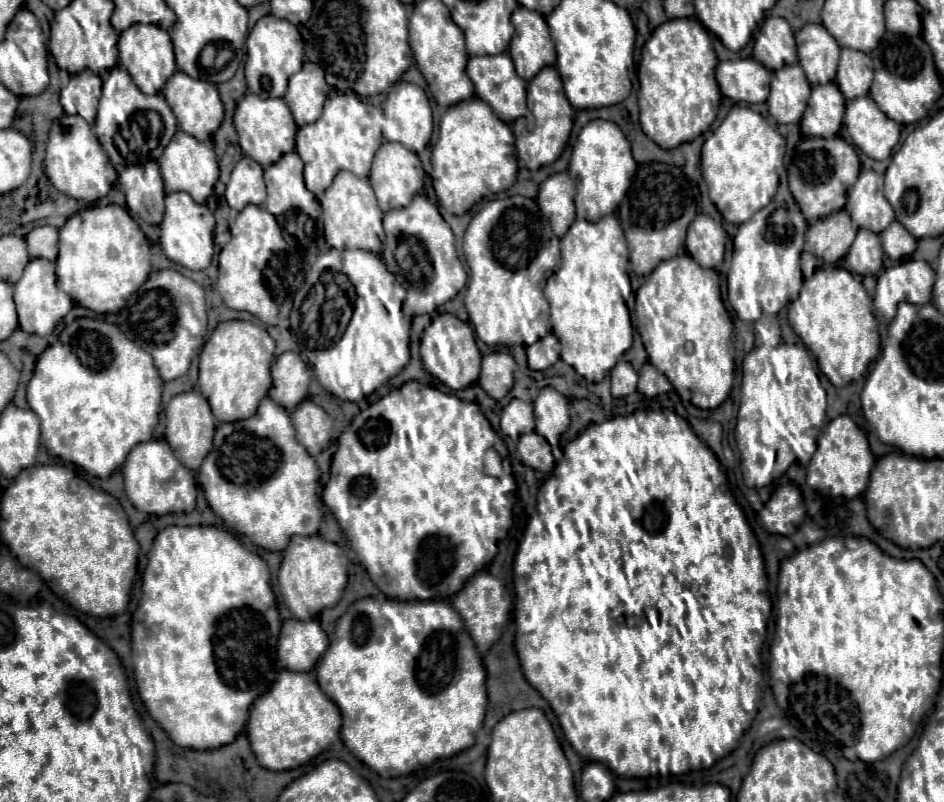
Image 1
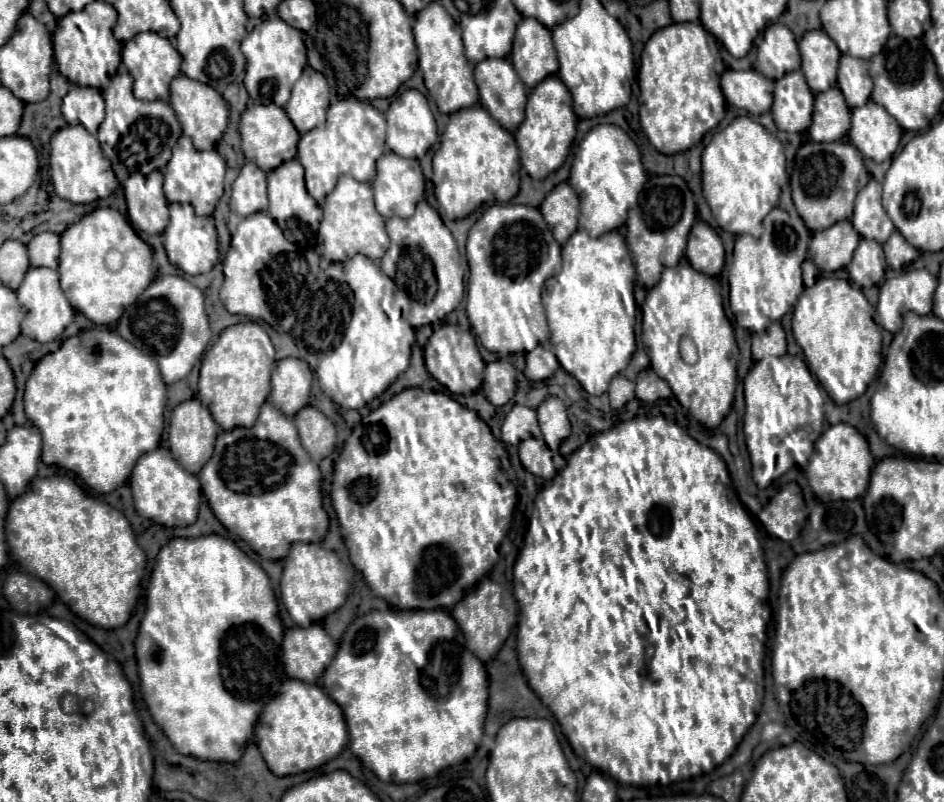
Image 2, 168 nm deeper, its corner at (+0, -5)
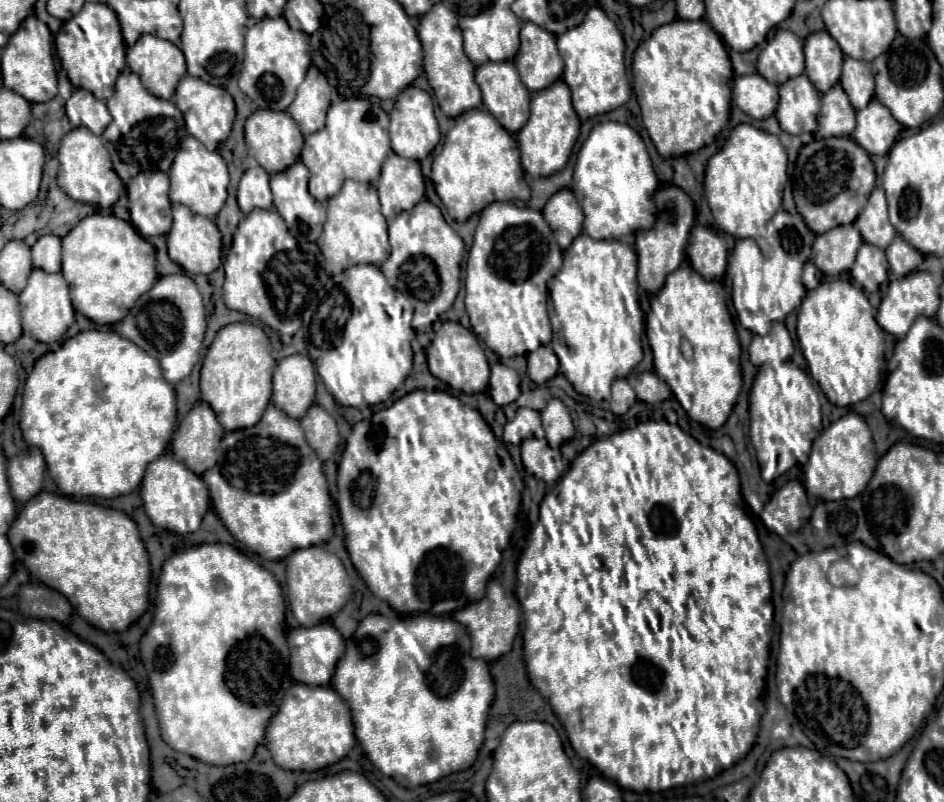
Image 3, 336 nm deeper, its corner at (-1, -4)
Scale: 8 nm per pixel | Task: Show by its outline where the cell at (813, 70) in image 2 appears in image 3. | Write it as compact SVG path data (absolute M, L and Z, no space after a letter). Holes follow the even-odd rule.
M825 30L809 34L803 44L803 50L805 50L805 74L811 80L811 84L821 94L825 94L831 86L839 82L843 52Z

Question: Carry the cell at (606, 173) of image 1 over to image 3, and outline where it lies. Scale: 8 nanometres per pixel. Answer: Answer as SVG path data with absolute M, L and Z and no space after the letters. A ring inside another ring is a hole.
M619 122L595 124L589 138L583 142L577 154L577 164L573 172L573 194L579 198L579 204L585 214L583 232L595 240L609 240L609 238L619 240L627 234L633 234L635 230L651 228L657 217L657 210L652 200L657 184L659 182L653 172L647 148L633 128Z

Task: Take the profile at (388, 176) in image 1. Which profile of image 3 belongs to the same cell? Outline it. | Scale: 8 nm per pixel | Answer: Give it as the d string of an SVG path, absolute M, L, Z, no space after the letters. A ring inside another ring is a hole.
M389 154L389 158L383 162L381 176L377 180L377 192L385 218L411 210L417 202L423 200L425 194L419 162Z

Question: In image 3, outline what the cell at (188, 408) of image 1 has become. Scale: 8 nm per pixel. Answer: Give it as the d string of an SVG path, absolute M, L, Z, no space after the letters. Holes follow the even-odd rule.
M205 402L195 404L177 426L171 442L173 456L195 474L203 474L217 462L223 428Z

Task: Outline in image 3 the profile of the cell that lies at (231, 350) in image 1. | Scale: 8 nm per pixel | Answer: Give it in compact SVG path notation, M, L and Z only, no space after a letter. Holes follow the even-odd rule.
M237 322L237 324L229 324L223 326L215 340L211 342L205 360L203 360L203 368L201 368L201 400L207 402L213 410L215 416L219 418L219 424L231 432L231 430L241 430L241 428L251 428L259 422L259 418L263 416L265 406L269 404L271 398L271 376L273 376L273 368L277 366L277 362L271 356L271 344L269 338L265 336L265 332L251 324L251 322Z

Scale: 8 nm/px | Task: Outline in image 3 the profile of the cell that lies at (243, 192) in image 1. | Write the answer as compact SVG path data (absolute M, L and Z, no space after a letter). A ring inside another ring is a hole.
M251 166L239 180L237 202L243 214L249 214L253 208L271 208L271 190L269 174L261 166Z

